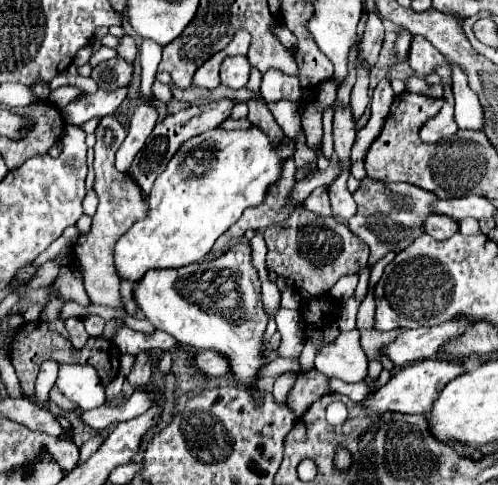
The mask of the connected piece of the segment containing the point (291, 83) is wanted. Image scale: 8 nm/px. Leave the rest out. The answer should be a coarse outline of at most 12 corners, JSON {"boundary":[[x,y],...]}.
{"boundary":[[279,71],[263,75],[260,91],[266,102],[303,99],[298,77]]}

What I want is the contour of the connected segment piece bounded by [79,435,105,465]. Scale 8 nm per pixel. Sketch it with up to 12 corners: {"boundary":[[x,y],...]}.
{"boundary":[[97,435],[81,445],[79,465],[83,465],[103,443]]}

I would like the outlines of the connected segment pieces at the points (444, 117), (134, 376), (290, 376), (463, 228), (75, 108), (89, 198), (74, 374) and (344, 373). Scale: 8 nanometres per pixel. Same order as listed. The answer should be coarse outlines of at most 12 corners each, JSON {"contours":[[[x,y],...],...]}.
{"contours":[[[439,69],[445,85],[445,105],[419,131],[425,143],[435,143],[457,131],[451,73]],[[139,353],[127,375],[133,387],[151,379],[153,359]],[[297,373],[278,376],[272,390],[277,403],[286,402]],[[459,221],[461,235],[481,235],[479,221]],[[115,91],[89,93],[65,107],[71,125],[83,125],[93,117],[113,115],[129,93]],[[92,189],[83,200],[84,214],[93,217],[98,199]],[[61,365],[55,387],[81,411],[105,403],[95,367]],[[303,329],[319,343],[315,369],[347,383],[363,381],[367,357],[359,329],[323,343],[317,329]]]}

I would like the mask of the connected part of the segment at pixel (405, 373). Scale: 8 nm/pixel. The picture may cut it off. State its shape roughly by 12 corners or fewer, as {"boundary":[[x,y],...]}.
{"boundary":[[423,359],[365,399],[367,413],[429,413],[461,361]]}

